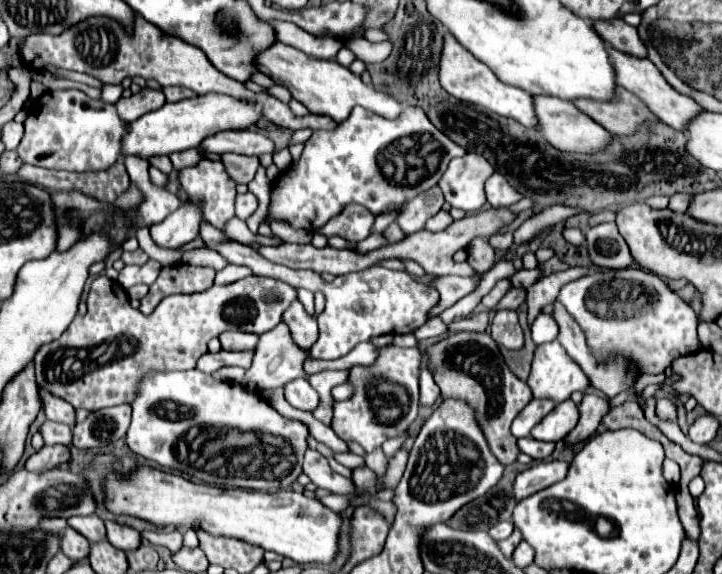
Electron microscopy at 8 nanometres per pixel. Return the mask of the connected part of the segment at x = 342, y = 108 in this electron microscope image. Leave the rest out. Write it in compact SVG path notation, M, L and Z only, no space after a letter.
M282 42L272 44L272 48L264 50L262 56L256 56L256 58L258 58L256 70L270 76L274 84L286 86L292 98L304 104L312 114L326 114L336 122L342 122L348 118L354 106L362 106L384 118L396 118L402 110L398 100L394 100L384 92L374 90L374 86L366 86L358 76L354 76L348 68L340 66L336 60L318 60Z

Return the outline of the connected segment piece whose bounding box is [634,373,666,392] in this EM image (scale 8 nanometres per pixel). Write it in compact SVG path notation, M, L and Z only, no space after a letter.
M665 373L657 375L641 374L640 380L636 382L636 388L634 388L634 390L636 390L636 392L642 392L644 388L652 384L663 384L665 382L665 379Z

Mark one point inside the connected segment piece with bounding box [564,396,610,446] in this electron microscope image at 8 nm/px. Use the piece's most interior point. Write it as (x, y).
(592, 409)

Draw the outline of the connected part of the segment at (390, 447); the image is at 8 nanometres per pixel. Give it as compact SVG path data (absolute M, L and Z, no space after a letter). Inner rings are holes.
M407 430L400 437L390 438L386 440L382 446L385 455L387 457L393 456L396 450L398 450L398 448L400 448L405 442L405 440L409 437L409 434L409 430Z

